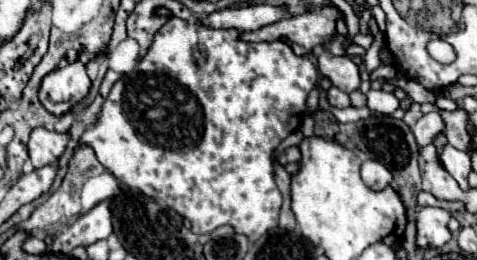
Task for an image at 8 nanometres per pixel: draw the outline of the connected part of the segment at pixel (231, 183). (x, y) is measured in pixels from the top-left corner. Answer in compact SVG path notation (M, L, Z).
M169 17L169 21L161 27L161 31L157 31L155 41L149 47L149 51L145 53L145 57L139 59L139 63L135 65L135 69L131 73L123 75L113 85L111 93L107 95L107 99L101 107L101 113L99 113L95 125L81 135L77 147L81 147L81 145L91 147L95 151L95 157L99 159L99 163L105 169L109 169L123 185L127 185L131 189L139 189L141 193L149 195L151 199L163 201L171 209L175 209L179 215L187 217L191 221L193 233L203 235L203 233L211 233L213 229L217 229L221 225L233 225L237 233L243 233L253 241L253 239L259 239L261 235L265 235L265 231L277 227L277 223L279 223L279 209L281 209L283 199L281 199L281 193L273 179L273 151L291 131L299 129L303 115L307 111L305 101L307 101L311 89L317 85L319 73L317 73L317 67L311 63L311 59L297 57L285 41L247 43L247 41L241 41L239 37L241 37L239 29L211 29L201 23L189 23L189 21L183 21L177 17Z

